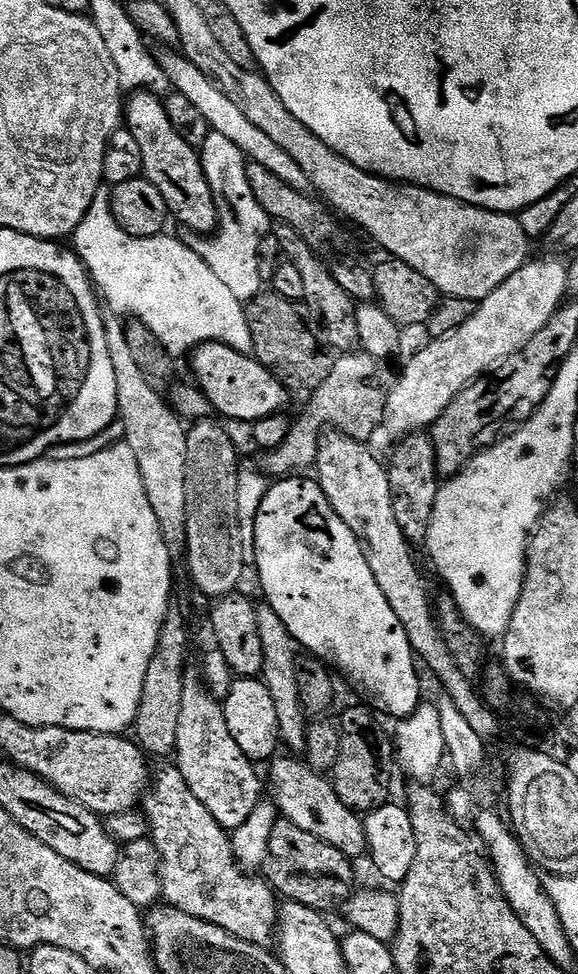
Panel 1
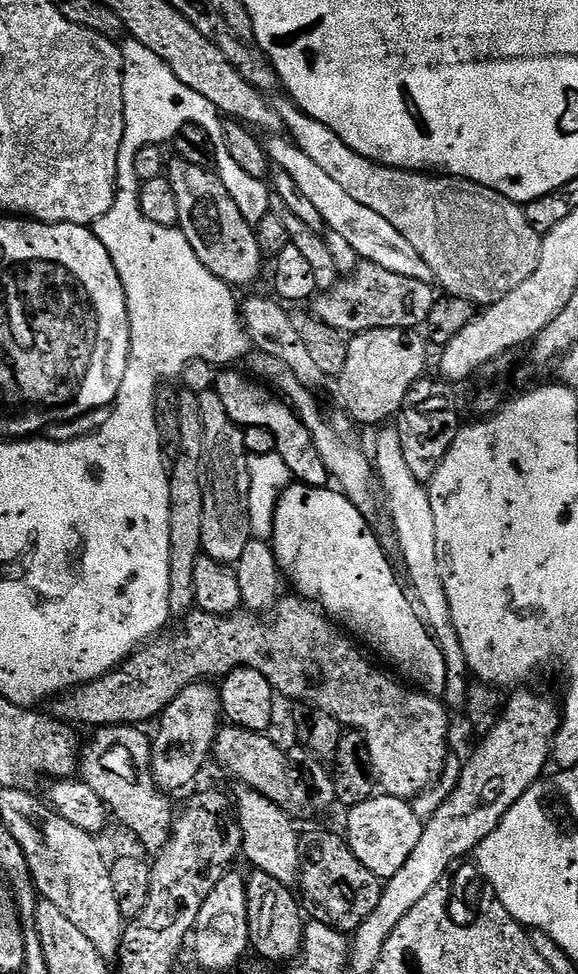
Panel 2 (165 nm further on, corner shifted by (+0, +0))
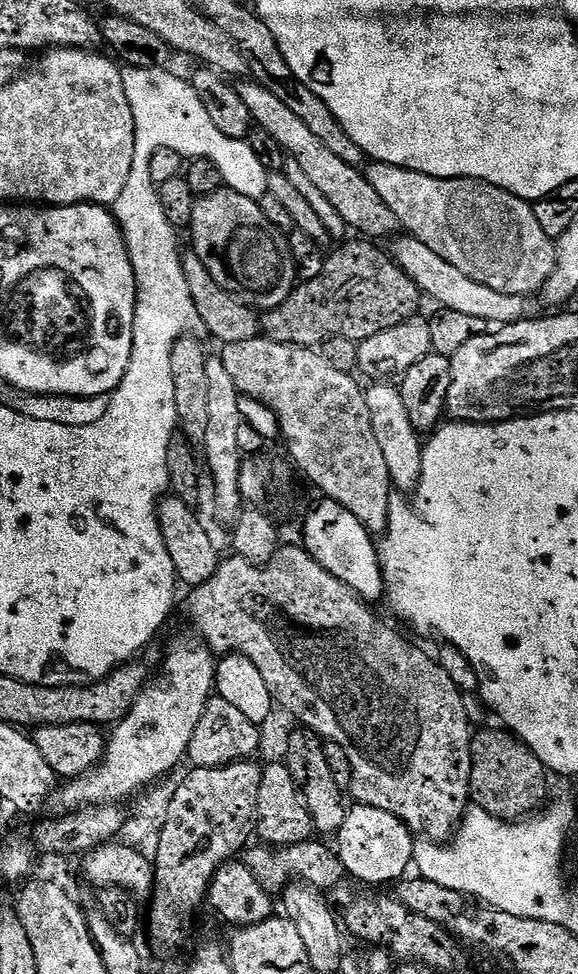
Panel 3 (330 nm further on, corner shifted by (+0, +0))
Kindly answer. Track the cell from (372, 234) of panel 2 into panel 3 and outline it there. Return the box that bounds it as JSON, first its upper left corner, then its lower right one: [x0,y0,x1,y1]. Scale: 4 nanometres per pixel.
[390,234,526,326]

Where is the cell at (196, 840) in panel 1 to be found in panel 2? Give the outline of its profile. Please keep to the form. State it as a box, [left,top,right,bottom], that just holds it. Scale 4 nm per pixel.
[78,726,174,854]

